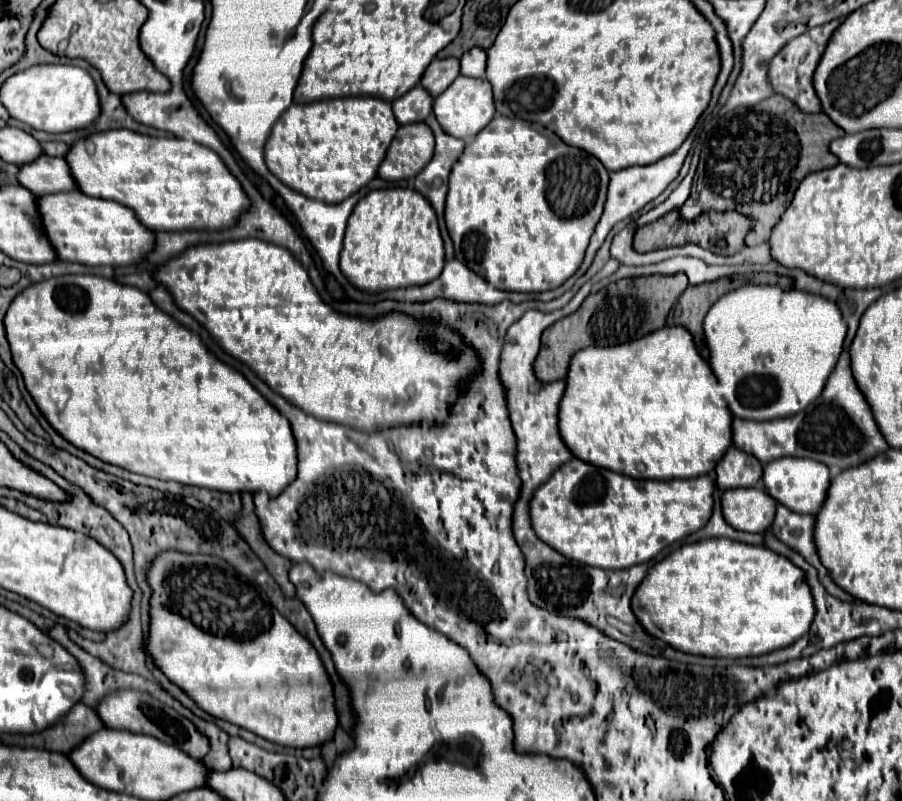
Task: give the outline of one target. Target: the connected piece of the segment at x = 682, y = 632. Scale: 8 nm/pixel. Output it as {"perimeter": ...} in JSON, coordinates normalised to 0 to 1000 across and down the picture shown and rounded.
{"perimeter":[[[786,672],[786,674],[775,674],[768,679],[759,679],[753,687],[744,689],[737,694],[733,702],[720,709],[715,724],[706,732],[702,747],[700,747],[702,767],[706,777],[713,782],[713,787],[724,794],[733,797],[737,804],[746,806],[748,811],[755,811],[759,816],[777,816],[777,819],[788,819],[788,821],[822,821],[822,819],[844,819],[864,809],[870,809],[886,799],[892,789],[897,789],[897,777],[901,777],[901,747],[897,747],[897,732],[892,732],[892,714],[879,707],[873,697],[855,689],[848,682],[830,682],[822,677],[810,677],[804,672]]]}

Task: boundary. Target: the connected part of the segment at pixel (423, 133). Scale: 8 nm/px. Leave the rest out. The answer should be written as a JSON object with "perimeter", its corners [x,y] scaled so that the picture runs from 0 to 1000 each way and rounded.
{"perimeter":[[[469,152],[442,157],[418,220],[429,227],[453,225],[476,205],[478,195],[480,167],[476,167],[476,160]]]}

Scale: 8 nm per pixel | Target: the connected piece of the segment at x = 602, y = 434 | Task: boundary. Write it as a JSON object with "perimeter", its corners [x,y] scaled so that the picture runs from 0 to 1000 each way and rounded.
{"perimeter":[[[733,409],[688,432],[646,434],[635,442],[626,474],[626,492],[620,502],[620,542],[631,564],[657,582],[682,587],[697,597],[744,599],[773,597],[790,589],[799,567],[810,557],[810,524],[795,472],[775,444],[768,419],[762,412]]]}

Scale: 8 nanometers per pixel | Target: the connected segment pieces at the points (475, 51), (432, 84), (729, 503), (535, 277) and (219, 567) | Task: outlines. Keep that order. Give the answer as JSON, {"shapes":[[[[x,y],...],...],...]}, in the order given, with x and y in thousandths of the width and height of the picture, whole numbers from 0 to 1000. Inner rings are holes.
{"shapes":[[[[522,60],[509,75],[509,92],[520,97],[535,97],[538,80],[540,80],[540,67],[533,60]]],[[[507,72],[480,75],[478,82],[469,90],[465,105],[476,115],[476,120],[484,122],[507,95]]],[[[844,609],[806,612],[799,619],[799,639],[804,652],[822,664],[848,664],[857,654],[859,627]]],[[[549,145],[542,152],[542,157],[538,157],[538,162],[533,162],[524,172],[524,177],[516,182],[513,192],[509,195],[509,200],[504,202],[504,207],[502,207],[500,217],[498,217],[498,240],[496,240],[496,252],[493,252],[493,280],[496,280],[498,295],[502,300],[504,322],[516,327],[527,342],[538,347],[551,362],[604,365],[604,362],[620,360],[644,332],[649,312],[651,312],[651,305],[653,305],[653,297],[655,297],[655,292],[660,287],[660,280],[664,277],[666,265],[669,265],[673,230],[675,230],[675,215],[671,212],[671,207],[666,207],[666,202],[662,197],[657,197],[655,192],[651,192],[651,190],[646,190],[642,185],[629,182],[622,175],[611,175],[604,165],[606,162],[602,162],[598,155],[591,155],[591,152]]],[[[183,687],[167,699],[163,729],[167,734],[165,792],[159,811],[225,889],[312,931],[340,934],[369,921],[374,904],[369,854],[347,806],[343,806],[343,801],[338,801],[303,757],[298,757],[298,747],[283,727],[272,724],[272,719],[263,717],[247,697]]]]}

